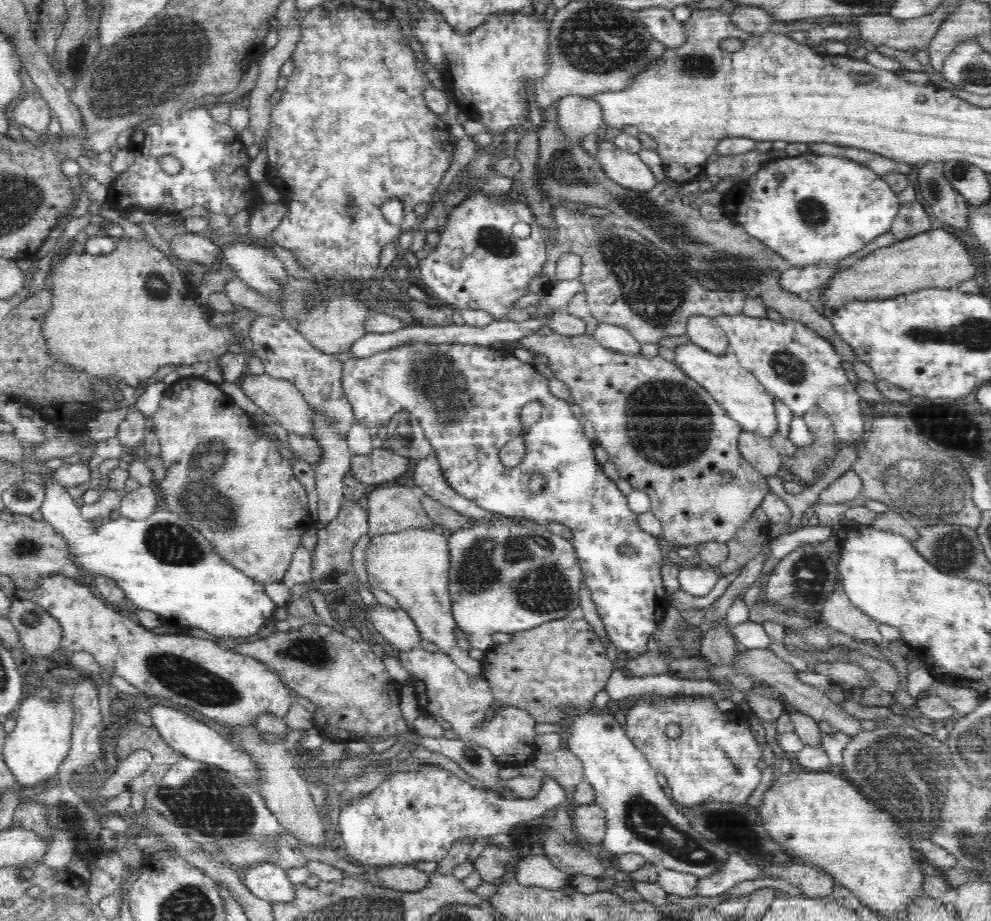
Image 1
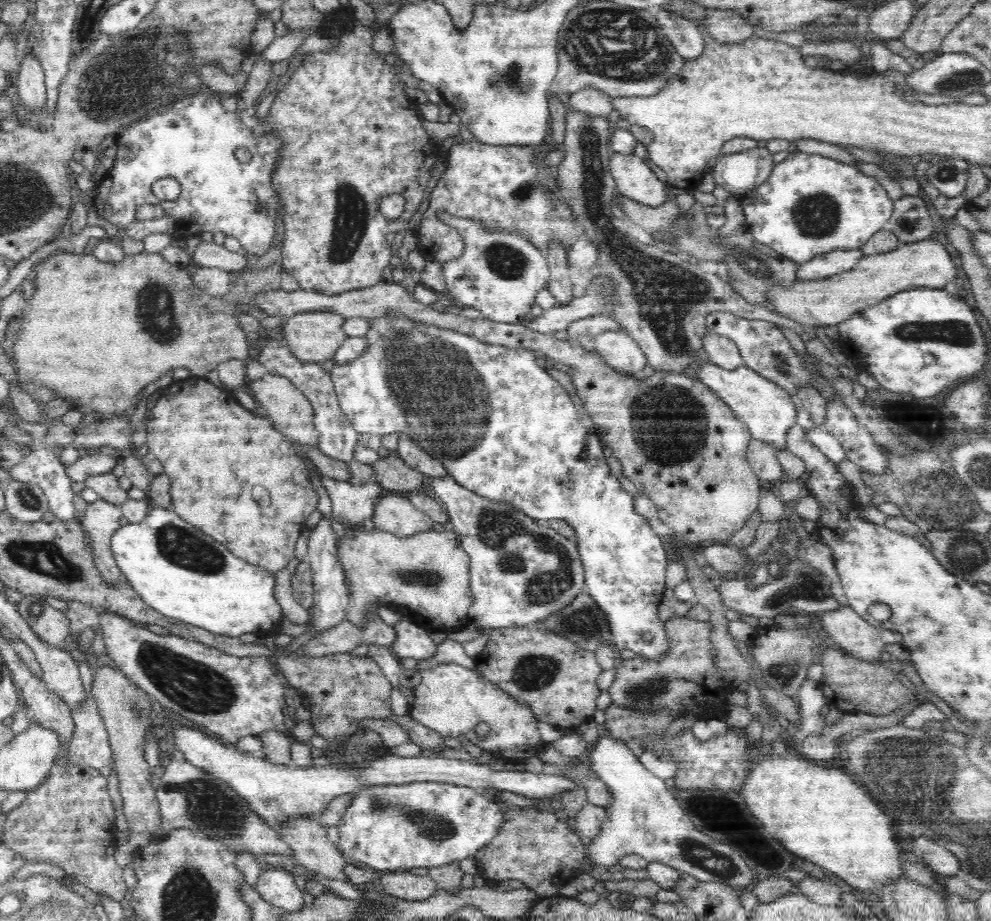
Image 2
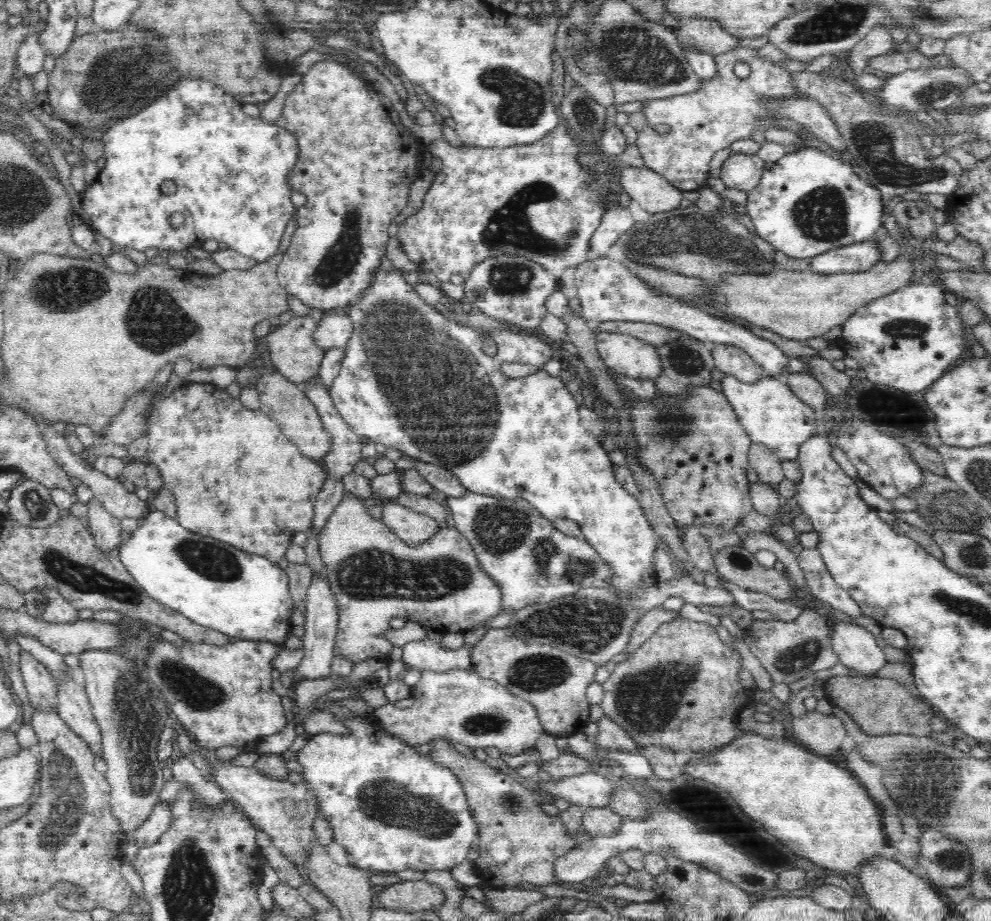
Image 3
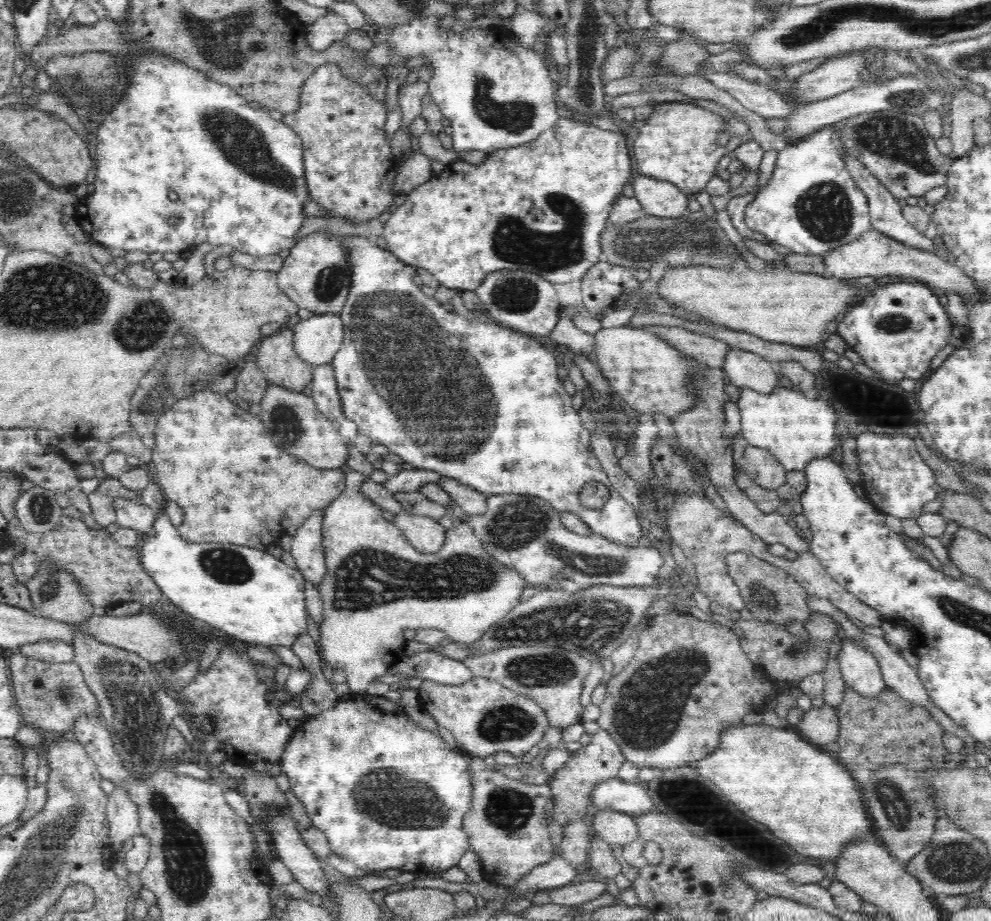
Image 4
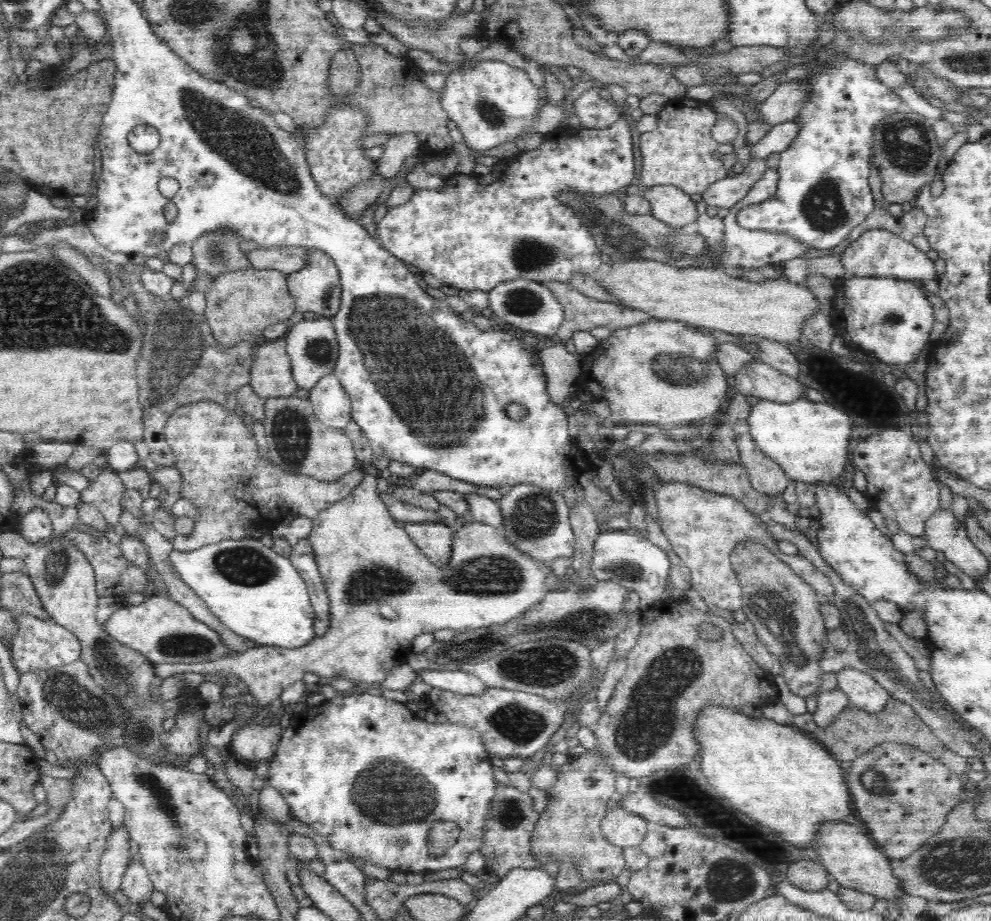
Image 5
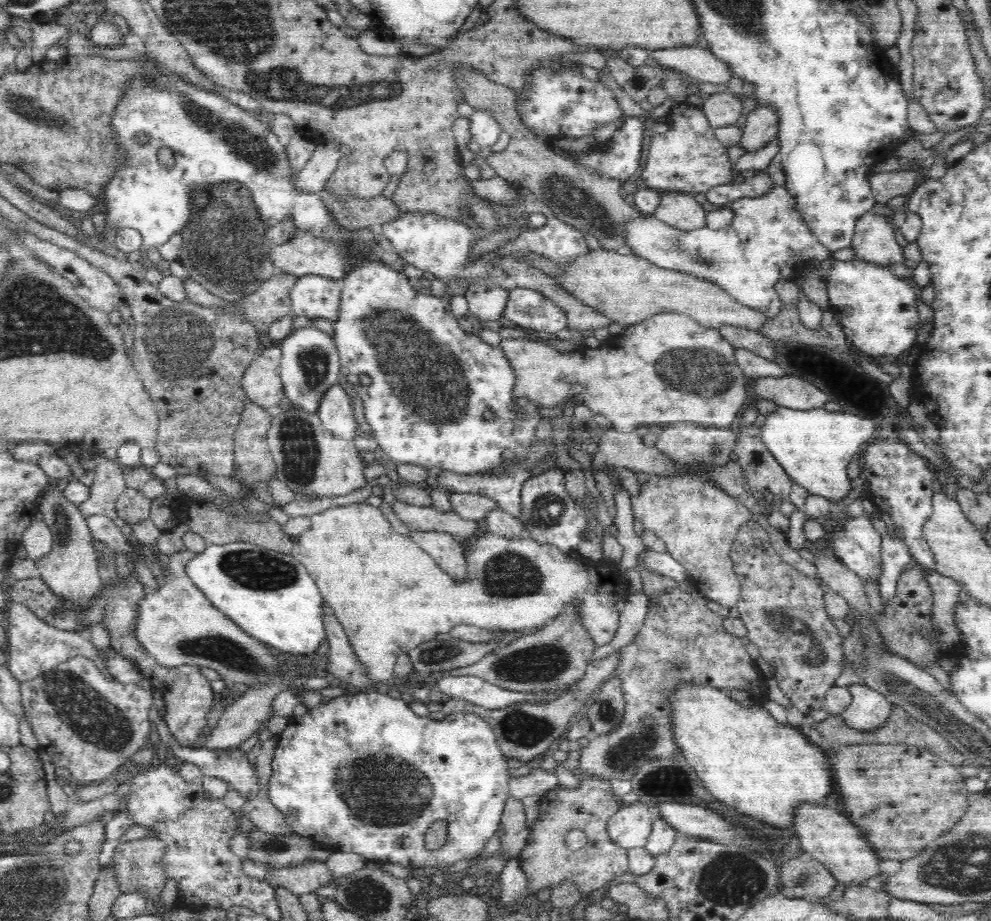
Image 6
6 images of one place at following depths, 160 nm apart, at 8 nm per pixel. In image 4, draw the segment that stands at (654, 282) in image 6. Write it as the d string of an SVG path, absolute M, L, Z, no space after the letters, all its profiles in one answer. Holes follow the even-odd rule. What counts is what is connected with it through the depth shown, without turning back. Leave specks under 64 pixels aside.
M708 265L676 266L674 270L666 271L668 274L658 284L658 292L660 296L664 296L664 300L676 304L678 308L696 312L716 325L730 326L730 329L748 332L770 342L803 348L823 342L822 338L832 330L834 320L844 312L852 292L859 291L858 288L849 286L844 279L788 272L782 265L773 271L754 271L745 267L728 270Z

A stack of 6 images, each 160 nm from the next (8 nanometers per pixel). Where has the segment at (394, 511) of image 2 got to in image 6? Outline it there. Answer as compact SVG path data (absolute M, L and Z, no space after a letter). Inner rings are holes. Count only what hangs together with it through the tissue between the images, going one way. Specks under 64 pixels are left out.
M411 532L409 538L422 548L453 580L466 583L469 579L465 550L447 532Z

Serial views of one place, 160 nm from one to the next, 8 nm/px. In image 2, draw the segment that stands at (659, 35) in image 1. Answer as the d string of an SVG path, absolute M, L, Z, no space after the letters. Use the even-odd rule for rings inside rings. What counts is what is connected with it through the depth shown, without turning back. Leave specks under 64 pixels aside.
M664 8L656 9L655 16L662 32L667 34L668 40L675 46L676 53L686 62L694 60L704 52L704 39L695 21L668 12Z

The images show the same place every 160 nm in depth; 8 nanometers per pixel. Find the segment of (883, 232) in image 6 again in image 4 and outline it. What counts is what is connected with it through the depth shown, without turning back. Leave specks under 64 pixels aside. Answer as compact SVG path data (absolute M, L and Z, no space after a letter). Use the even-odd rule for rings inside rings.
M872 229L864 232L860 238L852 240L824 254L825 271L829 276L837 279L862 278L863 276L881 276L893 279L899 276L904 278L918 278L918 282L929 286L936 286L936 291L946 290L956 292L956 288L968 288L968 280L964 280L964 271L956 264L938 257L936 253L924 249L904 246L900 241L883 232Z

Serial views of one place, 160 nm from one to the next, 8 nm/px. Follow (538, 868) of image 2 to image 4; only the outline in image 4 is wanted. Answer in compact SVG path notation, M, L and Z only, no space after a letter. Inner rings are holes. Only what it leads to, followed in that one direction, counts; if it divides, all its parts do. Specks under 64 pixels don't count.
M479 756L472 758L472 779L474 781L475 802L471 804L471 810L465 816L462 829L468 833L469 850L474 851L483 865L483 879L489 882L503 884L505 887L514 886L520 876L530 872L541 864L550 862L554 858L554 844L548 832L544 809L546 802L552 798L551 788L547 783L541 785L526 784L506 777L500 771L488 768L484 759Z

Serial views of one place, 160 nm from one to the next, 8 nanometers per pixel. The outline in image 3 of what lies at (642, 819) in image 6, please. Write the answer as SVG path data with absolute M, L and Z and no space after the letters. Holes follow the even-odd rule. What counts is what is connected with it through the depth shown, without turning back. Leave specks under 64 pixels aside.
M587 807L582 819L587 838L612 836L620 832L623 817L606 807Z

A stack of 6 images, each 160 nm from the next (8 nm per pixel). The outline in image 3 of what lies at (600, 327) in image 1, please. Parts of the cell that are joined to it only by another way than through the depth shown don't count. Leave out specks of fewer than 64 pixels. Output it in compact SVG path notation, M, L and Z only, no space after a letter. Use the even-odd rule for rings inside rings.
M599 332L597 351L608 369L630 378L658 380L662 359L654 345L629 334Z

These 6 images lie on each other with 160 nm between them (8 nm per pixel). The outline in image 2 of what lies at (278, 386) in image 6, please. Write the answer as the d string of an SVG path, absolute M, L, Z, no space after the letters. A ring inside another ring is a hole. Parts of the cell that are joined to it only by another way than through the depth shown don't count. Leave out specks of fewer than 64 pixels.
M302 312L285 318L284 341L302 363L322 363L333 358L347 339L340 330L346 318L332 312Z

